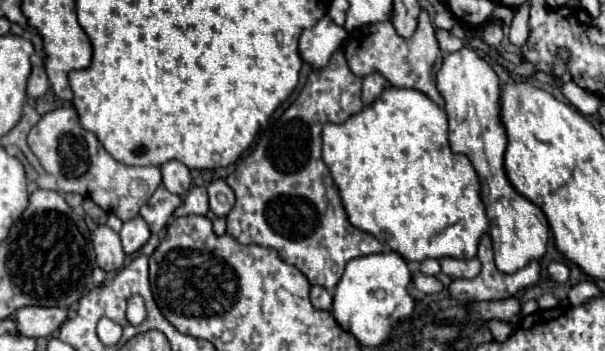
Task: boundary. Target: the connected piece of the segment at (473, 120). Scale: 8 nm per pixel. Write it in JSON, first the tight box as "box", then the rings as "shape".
{"box":[436,47,548,273],"shape":[[[472,47],[448,53],[442,69],[436,75],[436,85],[444,97],[444,111],[448,115],[448,137],[454,153],[466,155],[474,165],[480,179],[480,197],[490,221],[490,237],[494,245],[496,267],[502,273],[514,273],[528,265],[532,259],[540,259],[546,253],[548,221],[540,207],[522,197],[506,177],[504,151],[508,137],[500,123],[500,85],[492,65]]]}

